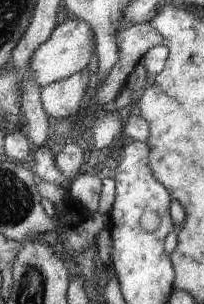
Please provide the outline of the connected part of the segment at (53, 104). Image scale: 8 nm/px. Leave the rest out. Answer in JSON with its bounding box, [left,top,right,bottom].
[42,69,94,119]

